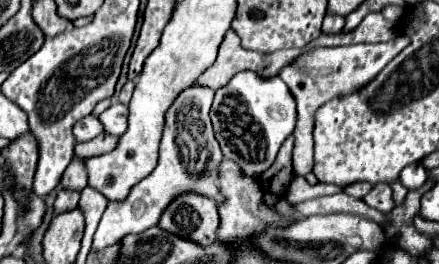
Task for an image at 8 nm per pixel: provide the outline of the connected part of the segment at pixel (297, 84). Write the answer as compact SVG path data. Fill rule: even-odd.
M400 33L388 41L388 43L355 44L337 47L318 47L308 53L304 53L300 59L296 59L292 65L284 67L280 71L280 77L288 85L298 111L298 121L294 129L294 151L292 151L292 167L296 173L308 173L312 169L312 153L314 153L314 141L312 141L312 129L314 129L314 113L316 109L338 97L348 95L352 91L358 91L368 81L372 81L388 61L392 61L410 39Z

